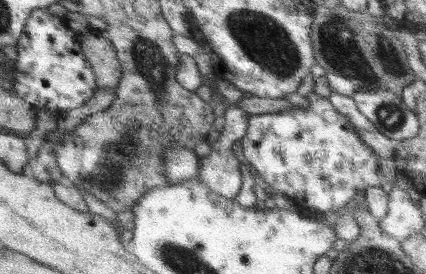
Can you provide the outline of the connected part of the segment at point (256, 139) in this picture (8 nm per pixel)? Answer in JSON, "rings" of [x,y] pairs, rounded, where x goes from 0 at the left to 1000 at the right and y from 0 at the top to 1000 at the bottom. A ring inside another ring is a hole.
{"rings":[[[730,332],[721,350],[728,387],[685,391],[650,412],[587,420],[580,485],[559,540],[568,584],[589,602],[599,642],[617,657],[646,704],[669,715],[690,741],[690,763],[739,763],[739,770],[803,770],[822,730],[852,712],[871,679],[890,679],[897,653],[883,558],[859,522],[843,511],[838,482],[824,467],[819,438],[777,387],[763,361]]]}

